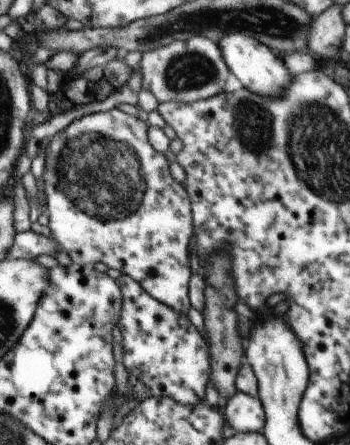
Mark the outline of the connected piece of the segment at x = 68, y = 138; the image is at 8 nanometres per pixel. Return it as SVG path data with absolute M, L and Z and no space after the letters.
M111 109L105 113L93 113L85 115L79 120L73 121L68 127L59 131L50 139L45 155L45 170L43 175L44 193L46 201L45 214L49 218L51 237L57 244L69 254L71 260L77 264L95 264L97 262L107 265L108 268L117 269L121 274L133 279L148 295L157 299L161 304L169 307L177 314L187 316L192 309L189 299L189 282L193 274L193 262L190 260L189 241L194 237L192 212L190 200L183 185L179 184L170 175L170 169L165 156L150 147L147 129L149 125L137 117L127 115L119 109Z

